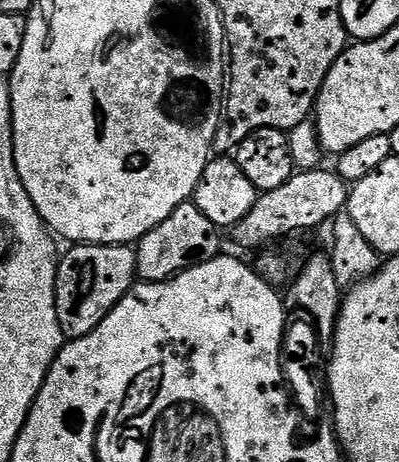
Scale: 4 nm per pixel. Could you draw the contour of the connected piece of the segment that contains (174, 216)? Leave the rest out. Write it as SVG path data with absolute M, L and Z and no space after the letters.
M194 202L181 204L169 217L165 217L165 221L161 221L161 225L138 240L134 248L138 278L148 283L160 283L215 258L221 251L219 235L220 228L215 227L213 221L209 221L209 217L195 207Z

